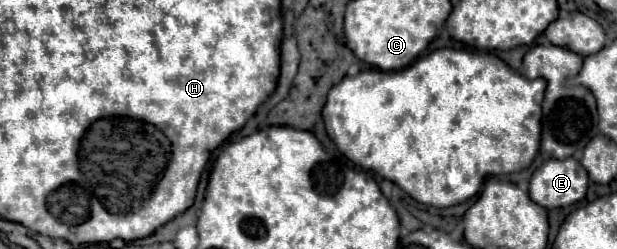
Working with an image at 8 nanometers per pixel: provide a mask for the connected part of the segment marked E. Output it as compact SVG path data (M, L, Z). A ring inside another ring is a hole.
M574 157L544 161L530 179L530 199L546 209L566 207L584 199L588 173Z

